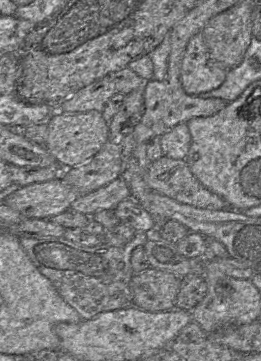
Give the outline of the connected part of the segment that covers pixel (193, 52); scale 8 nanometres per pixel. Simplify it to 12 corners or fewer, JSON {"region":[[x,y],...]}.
{"region":[[201,32],[189,40],[184,92],[221,86],[228,70],[211,58]]}

